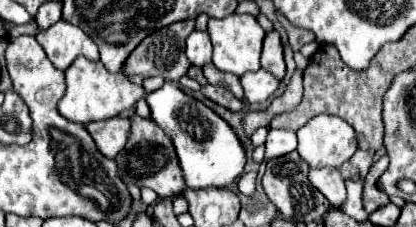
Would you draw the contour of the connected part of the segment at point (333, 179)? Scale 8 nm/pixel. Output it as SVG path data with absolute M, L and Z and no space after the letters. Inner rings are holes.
M310 168L308 174L314 188L318 188L332 206L340 206L346 200L346 186L344 178L340 176L338 168Z

